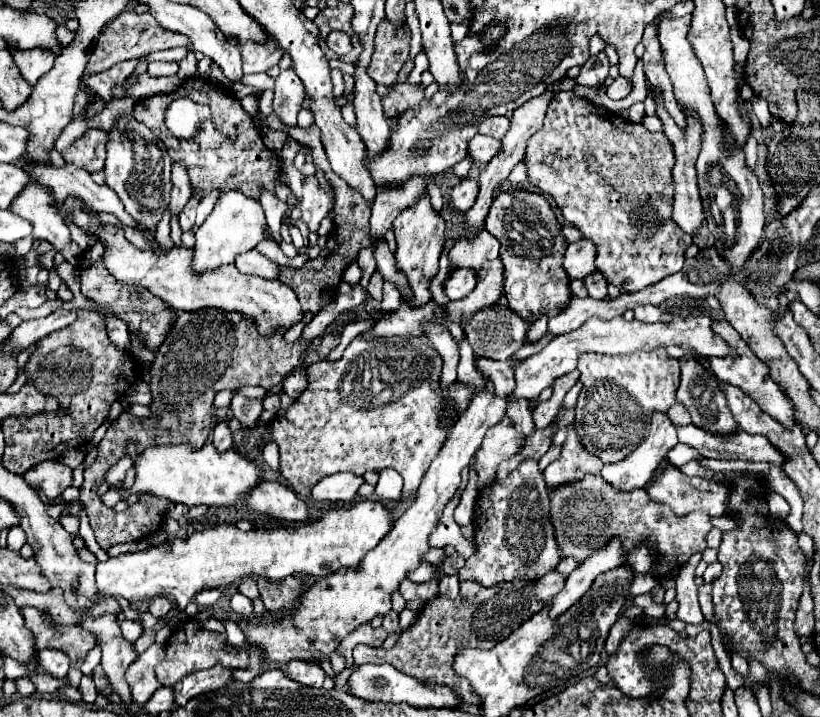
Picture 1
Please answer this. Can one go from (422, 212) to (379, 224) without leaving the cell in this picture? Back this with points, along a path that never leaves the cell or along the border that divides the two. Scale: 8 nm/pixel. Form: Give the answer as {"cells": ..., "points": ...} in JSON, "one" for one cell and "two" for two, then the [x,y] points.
{"cells":"two","points":[[392,230],[395,218],[403,210],[407,210],[407,208],[415,205],[416,201],[420,200],[420,197],[428,193]]}

